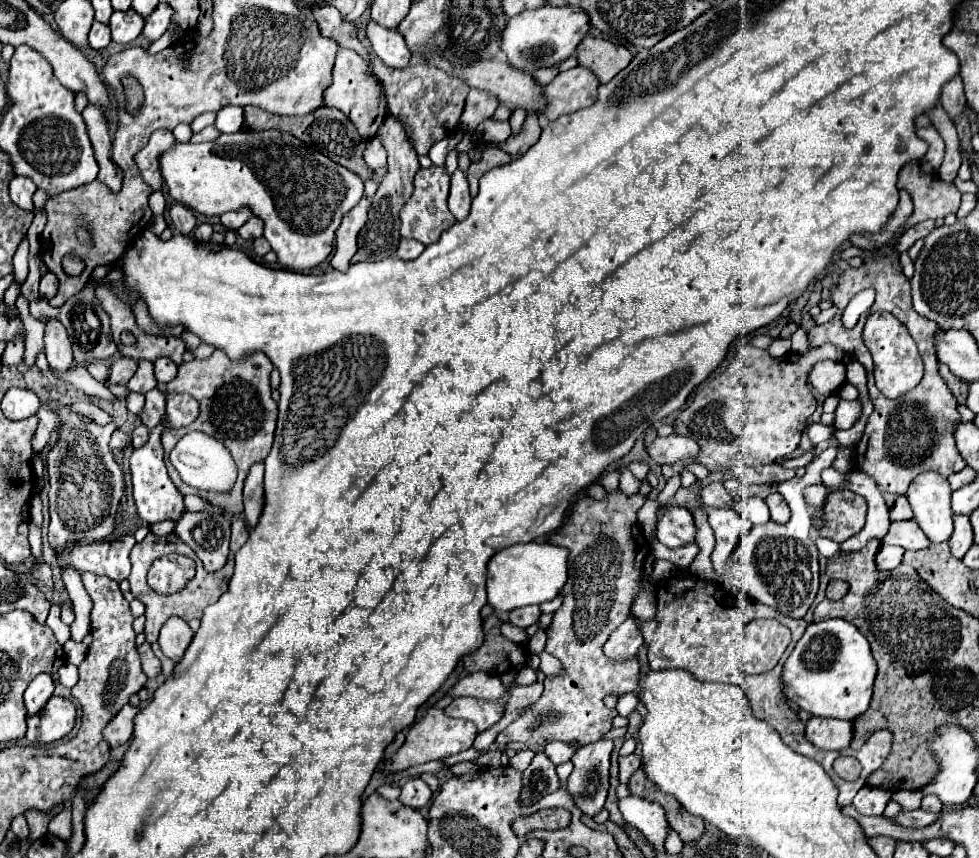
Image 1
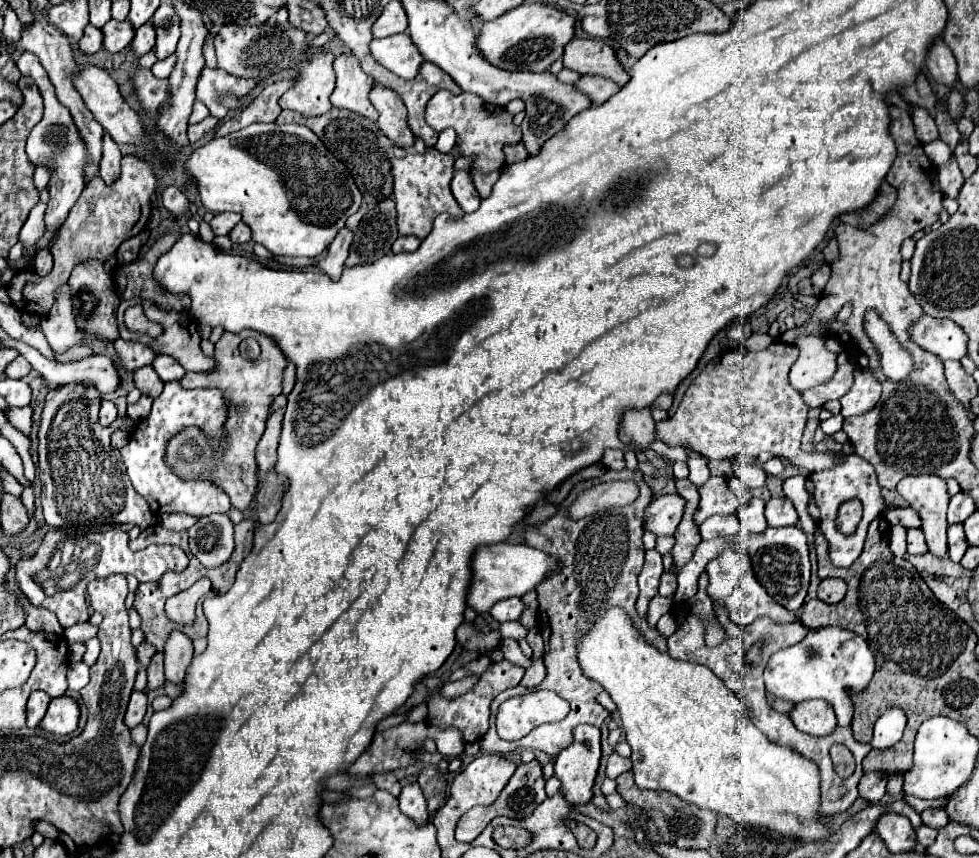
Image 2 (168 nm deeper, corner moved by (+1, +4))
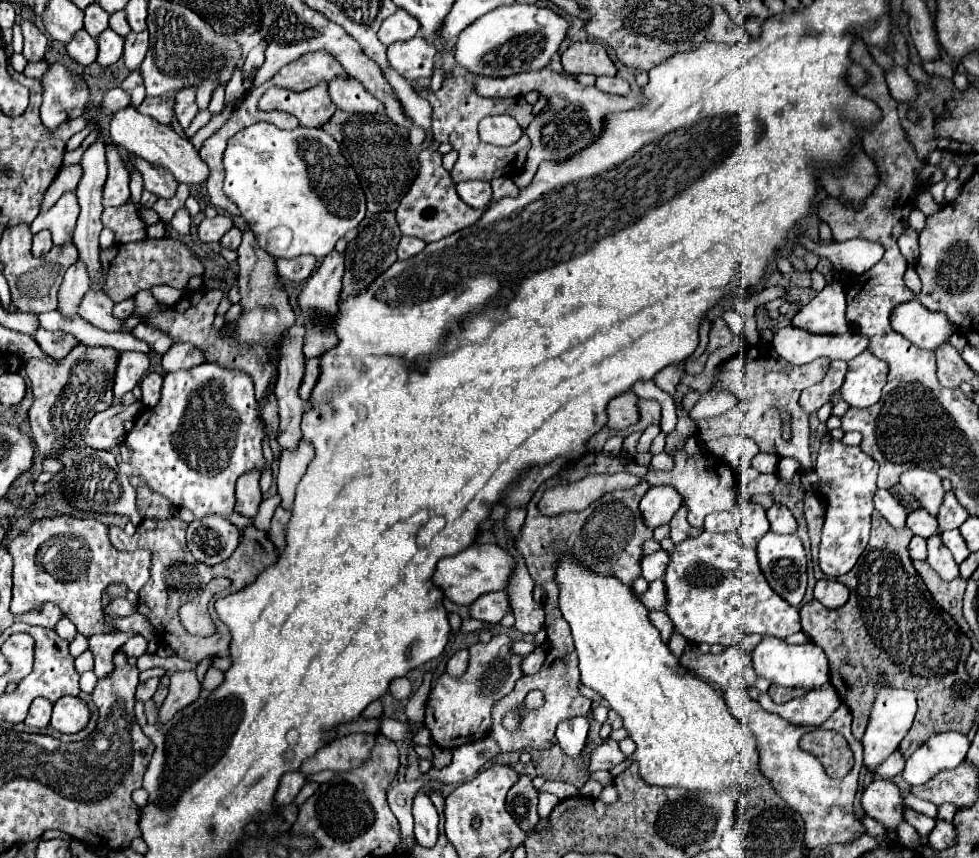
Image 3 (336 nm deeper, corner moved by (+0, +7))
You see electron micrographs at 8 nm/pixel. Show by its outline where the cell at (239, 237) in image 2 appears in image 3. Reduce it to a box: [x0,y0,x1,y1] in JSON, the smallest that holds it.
[220,227,242,251]

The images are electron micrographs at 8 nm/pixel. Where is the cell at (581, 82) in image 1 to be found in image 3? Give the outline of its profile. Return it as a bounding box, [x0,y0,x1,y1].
[596,77,630,95]

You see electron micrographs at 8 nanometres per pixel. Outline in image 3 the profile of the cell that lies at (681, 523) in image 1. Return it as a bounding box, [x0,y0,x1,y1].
[640,487,682,529]

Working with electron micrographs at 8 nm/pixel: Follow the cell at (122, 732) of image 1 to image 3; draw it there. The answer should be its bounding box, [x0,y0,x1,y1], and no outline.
[136,677,160,703]

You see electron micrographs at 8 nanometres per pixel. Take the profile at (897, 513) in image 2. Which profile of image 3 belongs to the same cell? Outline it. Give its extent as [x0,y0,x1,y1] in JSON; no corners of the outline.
[908,509,938,539]

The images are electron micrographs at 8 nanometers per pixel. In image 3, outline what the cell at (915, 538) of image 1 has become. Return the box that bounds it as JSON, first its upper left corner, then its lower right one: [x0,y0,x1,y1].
[910,535,926,559]

